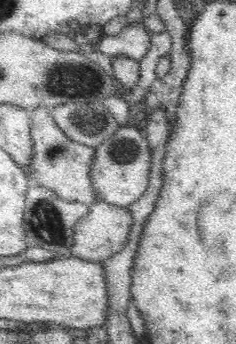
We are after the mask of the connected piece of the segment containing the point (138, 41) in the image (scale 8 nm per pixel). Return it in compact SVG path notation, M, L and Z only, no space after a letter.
M142 23L128 24L118 35L105 34L94 42L93 51L102 52L109 57L121 54L134 61L140 61L150 48L151 35L152 32L148 32Z

